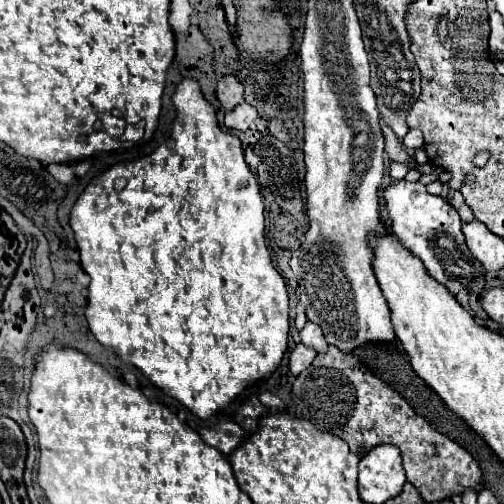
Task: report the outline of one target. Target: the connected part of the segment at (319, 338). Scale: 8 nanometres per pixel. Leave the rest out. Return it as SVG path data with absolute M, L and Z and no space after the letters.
M307 322L305 328L299 330L299 338L301 338L301 342L303 342L305 346L309 346L309 348L313 348L313 350L317 350L317 352L327 352L327 346L329 346L329 344L327 344L327 340L325 340L323 330L321 330L319 324Z

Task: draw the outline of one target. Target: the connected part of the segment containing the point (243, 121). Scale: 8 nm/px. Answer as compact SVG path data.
M243 102L243 104L239 104L237 108L233 108L231 112L225 114L223 124L231 130L243 130L245 132L247 128L251 128L251 124L257 120L257 116L259 116L257 110L251 104Z

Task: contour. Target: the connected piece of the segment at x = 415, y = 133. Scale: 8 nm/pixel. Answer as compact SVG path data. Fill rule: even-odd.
M409 130L409 132L405 134L405 138L403 138L403 144L405 144L407 148L413 148L413 150L421 148L421 146L423 146L423 136L421 136L421 132L419 132L419 130Z

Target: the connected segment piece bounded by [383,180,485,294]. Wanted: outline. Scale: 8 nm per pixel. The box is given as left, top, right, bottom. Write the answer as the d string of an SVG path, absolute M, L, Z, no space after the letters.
M407 180L389 184L383 190L383 198L391 216L391 228L395 236L413 256L417 256L423 262L431 278L441 282L451 294L457 294L459 290L467 290L473 294L483 292L483 268L479 260L475 260L475 256L469 252L461 232L459 214L447 200L429 194L421 182Z

